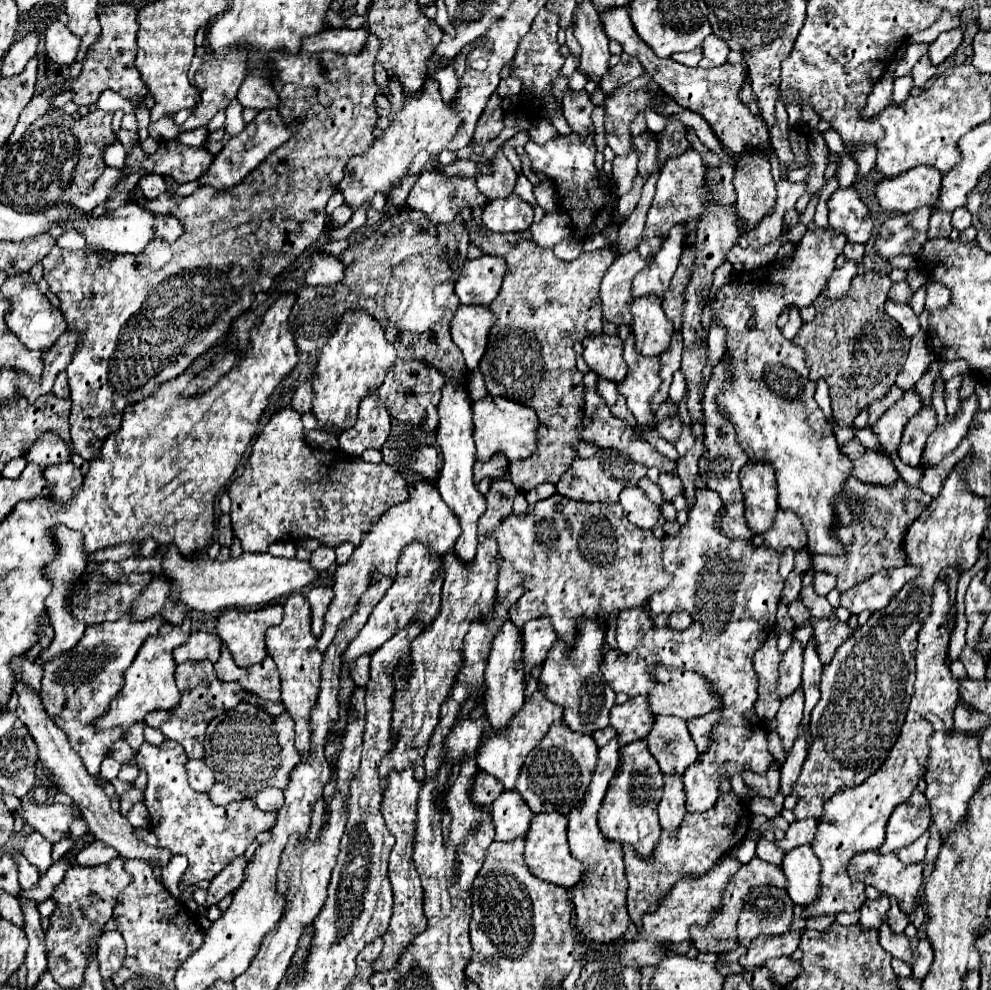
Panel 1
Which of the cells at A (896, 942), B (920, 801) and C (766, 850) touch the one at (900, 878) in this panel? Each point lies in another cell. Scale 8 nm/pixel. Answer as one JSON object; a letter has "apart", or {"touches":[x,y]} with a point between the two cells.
{"A":"apart","B":{"touches":[886,852]},"C":"apart"}

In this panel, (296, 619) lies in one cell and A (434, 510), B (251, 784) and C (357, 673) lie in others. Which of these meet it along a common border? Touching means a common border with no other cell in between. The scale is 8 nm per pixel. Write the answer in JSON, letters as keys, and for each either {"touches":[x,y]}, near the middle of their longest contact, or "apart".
{"A":{"touches":[317,647]},"B":{"touches":[294,734]},"C":"apart"}

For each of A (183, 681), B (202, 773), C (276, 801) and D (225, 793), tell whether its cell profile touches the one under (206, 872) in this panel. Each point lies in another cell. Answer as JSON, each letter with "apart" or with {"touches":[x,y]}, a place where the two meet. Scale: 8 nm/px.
{"A":{"touches":[180,744]},"B":{"touches":[189,782]},"C":{"touches":[261,809]},"D":{"touches":[223,804]}}

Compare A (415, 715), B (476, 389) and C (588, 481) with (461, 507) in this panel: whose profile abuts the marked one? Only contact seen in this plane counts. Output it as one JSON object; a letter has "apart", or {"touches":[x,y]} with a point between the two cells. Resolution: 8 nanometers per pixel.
{"A":{"touches":[477,537]},"B":{"touches":[468,395]},"C":"apart"}

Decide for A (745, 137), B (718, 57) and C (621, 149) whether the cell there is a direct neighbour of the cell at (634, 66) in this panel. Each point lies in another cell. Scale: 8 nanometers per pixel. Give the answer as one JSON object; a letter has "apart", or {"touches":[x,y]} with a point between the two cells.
{"A":{"touches":[637,59]},"B":"apart","C":{"touches":[625,83]}}

